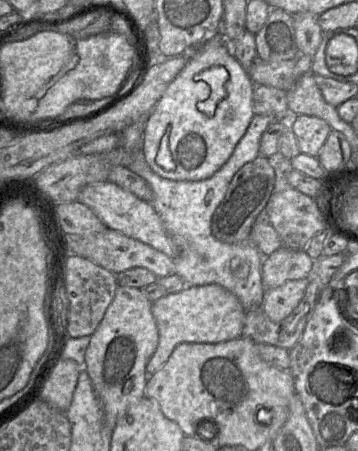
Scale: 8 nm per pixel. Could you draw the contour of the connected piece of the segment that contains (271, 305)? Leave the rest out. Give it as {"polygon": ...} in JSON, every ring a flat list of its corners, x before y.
{"polygon":[[309,278,290,280,281,286,266,289,262,308,273,322,288,317,304,297]]}

